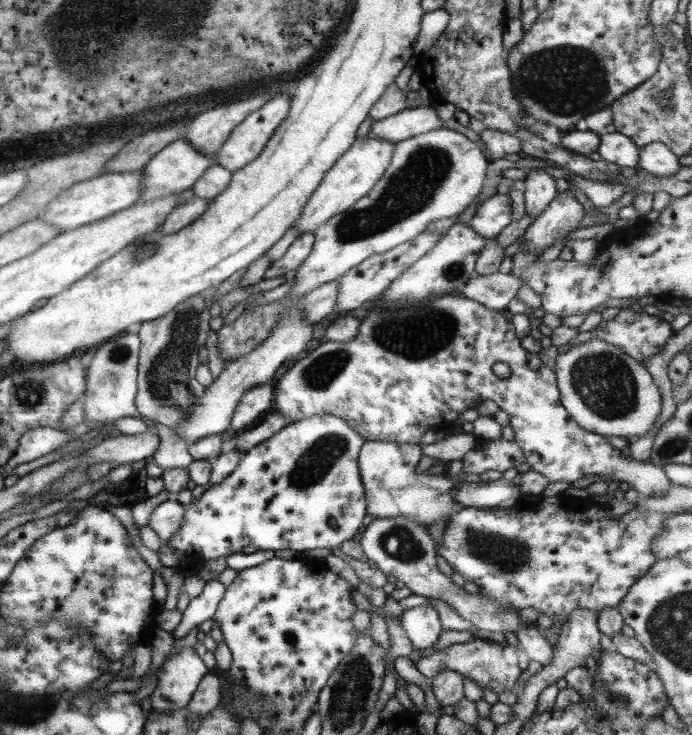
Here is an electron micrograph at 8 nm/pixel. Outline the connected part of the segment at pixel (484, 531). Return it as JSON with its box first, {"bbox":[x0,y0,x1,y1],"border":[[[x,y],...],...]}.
{"bbox":[436,493,669,623],"border":[[[541,493],[537,495],[527,495],[517,504],[509,508],[471,508],[463,507],[459,512],[448,518],[445,530],[441,532],[441,542],[436,546],[436,554],[446,560],[451,566],[452,572],[460,574],[464,581],[469,580],[479,588],[479,592],[490,601],[501,605],[502,607],[513,607],[517,610],[523,608],[535,608],[539,614],[552,616],[553,623],[558,620],[565,620],[567,615],[575,607],[583,607],[592,610],[595,614],[605,607],[615,607],[637,577],[643,576],[649,567],[655,562],[654,554],[650,551],[652,540],[662,531],[662,524],[669,518],[669,515],[663,513],[649,513],[647,511],[631,510],[619,518],[611,518],[608,514],[607,505],[597,506],[597,516],[593,520],[587,520],[585,512],[575,512],[567,508],[567,502],[561,502],[559,497],[545,497]]]}

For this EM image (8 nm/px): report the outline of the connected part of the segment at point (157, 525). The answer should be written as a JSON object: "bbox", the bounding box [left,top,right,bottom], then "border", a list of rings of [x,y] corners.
{"bbox":[146,497,184,543],"border":[[[169,497],[153,508],[146,526],[157,535],[162,543],[165,543],[169,537],[179,532],[183,511],[184,506]]]}

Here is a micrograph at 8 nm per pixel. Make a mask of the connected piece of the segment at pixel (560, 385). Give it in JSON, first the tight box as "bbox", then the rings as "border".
{"bbox":[554,337,661,436],"border":[[[581,337],[581,342],[556,356],[554,364],[556,387],[562,407],[583,430],[604,436],[643,436],[661,410],[660,394],[641,363],[627,356],[621,348],[593,337]]]}

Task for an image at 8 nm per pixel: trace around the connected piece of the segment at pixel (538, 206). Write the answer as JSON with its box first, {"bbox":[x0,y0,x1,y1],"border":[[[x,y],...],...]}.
{"bbox":[519,169,555,220],"border":[[[541,169],[525,172],[524,180],[519,185],[524,196],[524,210],[535,220],[542,208],[555,196],[555,179]]]}

